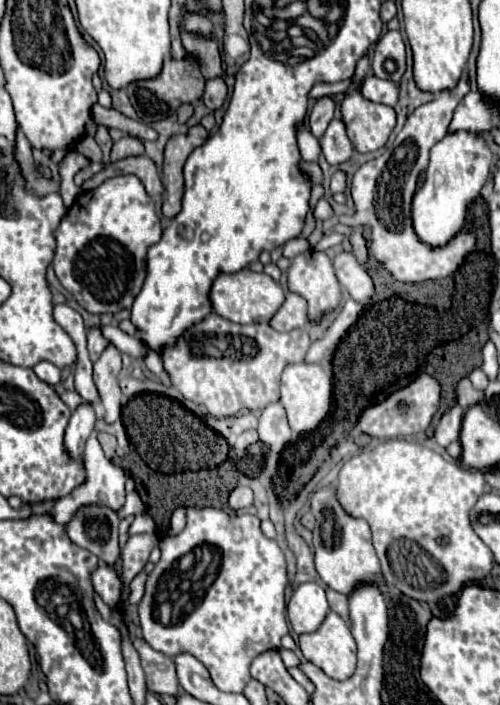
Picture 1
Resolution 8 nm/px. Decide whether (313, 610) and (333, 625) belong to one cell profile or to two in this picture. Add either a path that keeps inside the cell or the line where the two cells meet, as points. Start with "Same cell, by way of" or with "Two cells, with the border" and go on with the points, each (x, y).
Two cells, with the border (297, 637), (304, 633), (316, 631), (331, 610)

